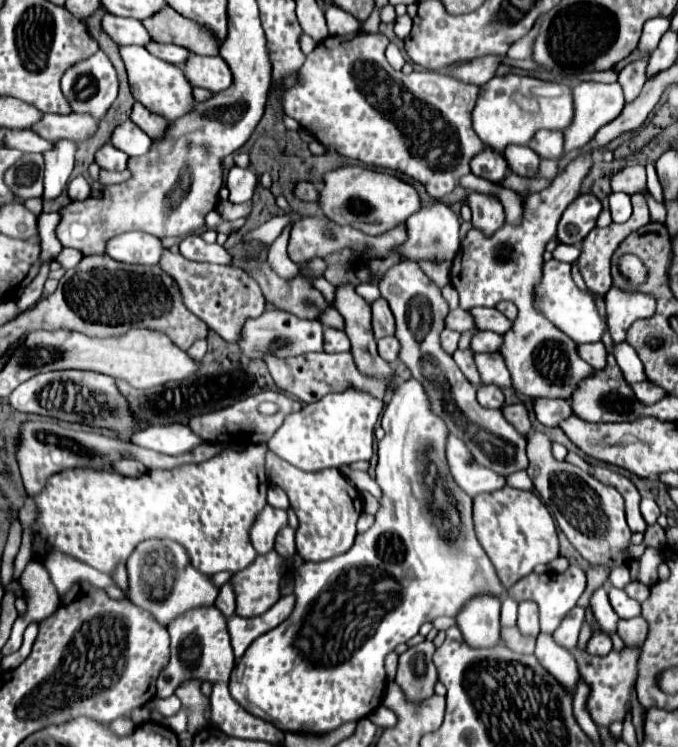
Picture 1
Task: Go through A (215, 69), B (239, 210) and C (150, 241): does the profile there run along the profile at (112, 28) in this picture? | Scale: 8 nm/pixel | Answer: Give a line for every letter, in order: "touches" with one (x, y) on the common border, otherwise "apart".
A: apart
B: apart
C: apart

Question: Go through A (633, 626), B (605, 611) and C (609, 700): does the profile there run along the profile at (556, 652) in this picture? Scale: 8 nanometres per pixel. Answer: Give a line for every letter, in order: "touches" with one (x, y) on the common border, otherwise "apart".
A: apart
B: apart
C: touches (577, 665)

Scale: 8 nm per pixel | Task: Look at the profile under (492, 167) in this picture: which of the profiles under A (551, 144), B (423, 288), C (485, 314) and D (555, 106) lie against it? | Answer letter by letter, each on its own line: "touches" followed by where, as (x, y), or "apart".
A: apart
B: apart
C: apart
D: touches (493, 149)

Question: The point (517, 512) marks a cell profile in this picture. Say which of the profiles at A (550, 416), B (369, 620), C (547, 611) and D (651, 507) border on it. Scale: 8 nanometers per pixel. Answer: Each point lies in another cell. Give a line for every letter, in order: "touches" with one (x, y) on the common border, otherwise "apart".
A: apart
B: touches (483, 548)
C: touches (518, 580)
D: apart

